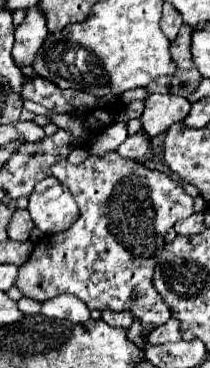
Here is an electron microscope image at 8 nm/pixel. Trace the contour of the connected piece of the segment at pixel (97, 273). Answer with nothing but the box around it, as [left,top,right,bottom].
[16,152,194,336]

